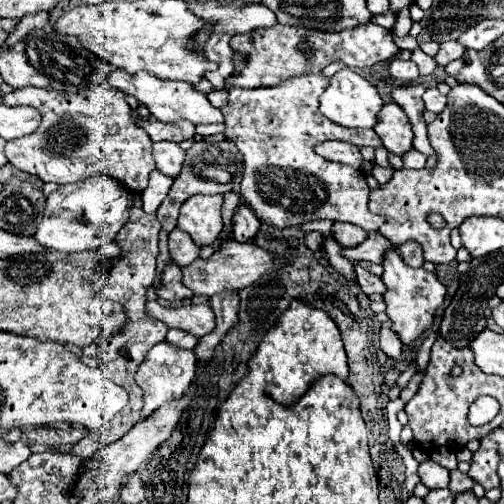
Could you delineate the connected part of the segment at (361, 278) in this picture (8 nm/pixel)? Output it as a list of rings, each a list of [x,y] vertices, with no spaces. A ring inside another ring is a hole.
[[[354,267],[354,271],[356,271],[356,281],[358,281],[358,285],[360,285],[360,289],[362,289],[362,293],[366,293],[366,295],[372,295],[372,293],[384,293],[386,291],[386,287],[384,287],[384,283],[382,283],[382,279],[380,277],[376,277],[376,275],[372,275],[372,273],[368,273],[368,271],[364,271],[362,267]]]

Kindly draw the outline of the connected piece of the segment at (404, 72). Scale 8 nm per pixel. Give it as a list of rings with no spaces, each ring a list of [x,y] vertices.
[[[394,59],[390,65],[390,73],[392,77],[404,83],[414,83],[418,79],[418,67],[412,61],[404,61],[404,59]]]

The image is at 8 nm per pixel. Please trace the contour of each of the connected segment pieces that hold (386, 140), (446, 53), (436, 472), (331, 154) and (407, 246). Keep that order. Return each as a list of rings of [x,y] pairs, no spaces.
[[[394,101],[382,107],[380,123],[374,127],[374,131],[390,153],[404,155],[408,149],[412,149],[412,125],[408,123],[404,109]]]
[[[446,41],[446,43],[440,45],[440,51],[438,51],[438,55],[434,59],[436,59],[438,65],[446,67],[450,61],[460,59],[464,55],[464,51],[466,51],[466,47],[462,43],[458,43],[458,41]]]
[[[432,459],[424,461],[418,465],[418,477],[420,481],[428,487],[428,489],[442,489],[442,487],[448,487],[448,469],[444,469],[442,465],[434,463]]]
[[[324,141],[324,143],[316,145],[314,151],[328,161],[346,163],[346,165],[352,165],[354,169],[360,169],[360,165],[364,161],[360,155],[360,149],[356,145],[350,145],[344,141]]]
[[[402,243],[398,247],[402,259],[410,265],[410,267],[422,267],[424,259],[422,259],[422,251],[420,251],[420,245],[418,243]]]

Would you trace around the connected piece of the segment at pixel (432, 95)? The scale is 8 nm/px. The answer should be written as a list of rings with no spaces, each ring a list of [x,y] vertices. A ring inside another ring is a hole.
[[[432,87],[432,89],[428,89],[428,91],[424,93],[424,103],[426,103],[426,109],[428,109],[428,111],[440,113],[440,111],[446,107],[446,97],[444,97],[436,87]]]

